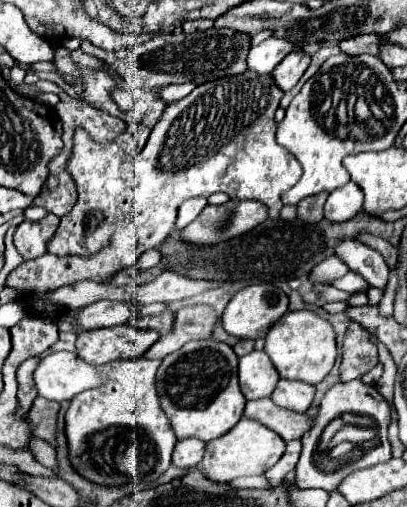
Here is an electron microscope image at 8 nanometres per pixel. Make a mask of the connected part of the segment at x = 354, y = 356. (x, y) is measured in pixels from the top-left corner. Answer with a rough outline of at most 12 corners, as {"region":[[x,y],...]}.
{"region":[[351,323],[343,341],[341,381],[379,363],[377,347]]}

